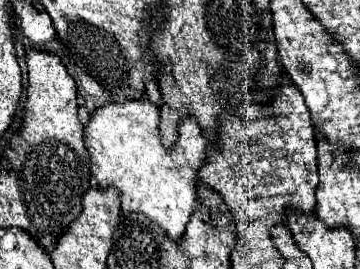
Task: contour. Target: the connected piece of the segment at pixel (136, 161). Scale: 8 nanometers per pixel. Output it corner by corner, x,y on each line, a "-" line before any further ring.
126,100
122,104
106,104
98,108
92,116
90,122
84,128
84,142
90,152
90,172
100,188
116,188
122,200
122,210
124,214
130,212
140,212
146,218
154,220
170,240
178,242
184,232
186,224
190,222
196,200
198,200
198,170
202,168
202,162
206,162
206,138
200,132
200,126
196,120
188,118
182,122
180,138
174,146
174,150
164,150
160,142
160,114
158,108
150,100

